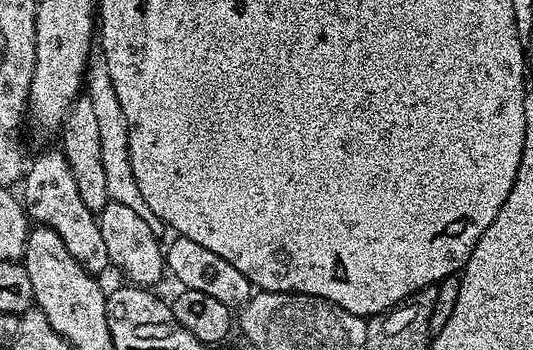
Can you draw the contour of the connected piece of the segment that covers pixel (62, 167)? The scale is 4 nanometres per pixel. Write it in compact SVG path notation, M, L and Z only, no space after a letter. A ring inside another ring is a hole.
M60 149L42 151L29 160L25 176L20 184L20 198L25 206L27 216L35 224L52 229L64 241L64 249L80 261L80 265L91 275L101 276L102 270L110 267L108 249L100 233L100 225L95 212L84 205L76 189L76 177L68 165L66 155ZM22 190L22 191L21 191Z

